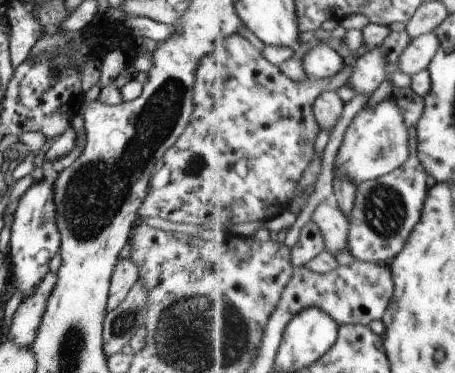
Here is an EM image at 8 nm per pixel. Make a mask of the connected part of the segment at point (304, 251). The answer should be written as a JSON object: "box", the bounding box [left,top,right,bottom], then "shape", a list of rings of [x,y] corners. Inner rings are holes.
{"box":[293,220,326,267],"shape":[[[311,220],[302,230],[299,241],[293,247],[293,263],[296,267],[307,267],[314,258],[326,251],[326,236],[322,227]]]}

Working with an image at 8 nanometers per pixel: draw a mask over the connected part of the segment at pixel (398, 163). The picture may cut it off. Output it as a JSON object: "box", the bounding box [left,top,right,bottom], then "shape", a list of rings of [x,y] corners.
{"box":[333,97,412,185],"shape":[[[392,97],[358,114],[351,122],[339,149],[333,174],[334,177],[348,176],[359,185],[402,168],[411,157],[412,133],[409,124],[406,124],[406,115],[401,104]]]}

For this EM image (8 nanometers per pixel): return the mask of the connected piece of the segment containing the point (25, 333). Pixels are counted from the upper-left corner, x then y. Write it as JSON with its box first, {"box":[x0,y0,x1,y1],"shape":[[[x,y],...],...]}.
{"box":[5,271,58,347],"shape":[[[49,271],[49,274],[36,288],[36,293],[28,300],[22,301],[12,320],[12,327],[6,331],[5,337],[20,347],[30,347],[34,343],[40,320],[54,289],[58,282],[58,274]]]}

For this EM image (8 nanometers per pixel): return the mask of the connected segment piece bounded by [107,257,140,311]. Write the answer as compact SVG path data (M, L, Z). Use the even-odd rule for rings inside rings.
M129 257L118 262L111 277L107 311L115 310L126 299L131 287L138 280L140 280L138 268L129 260Z

